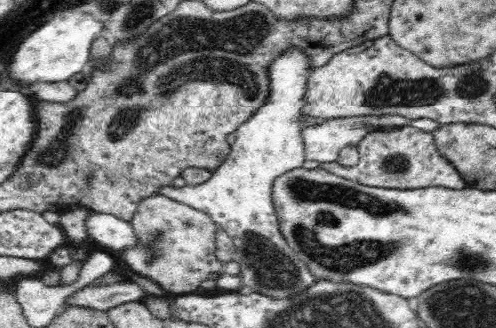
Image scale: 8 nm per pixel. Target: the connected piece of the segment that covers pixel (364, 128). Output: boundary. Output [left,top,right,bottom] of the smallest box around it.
[302,115,410,166]

